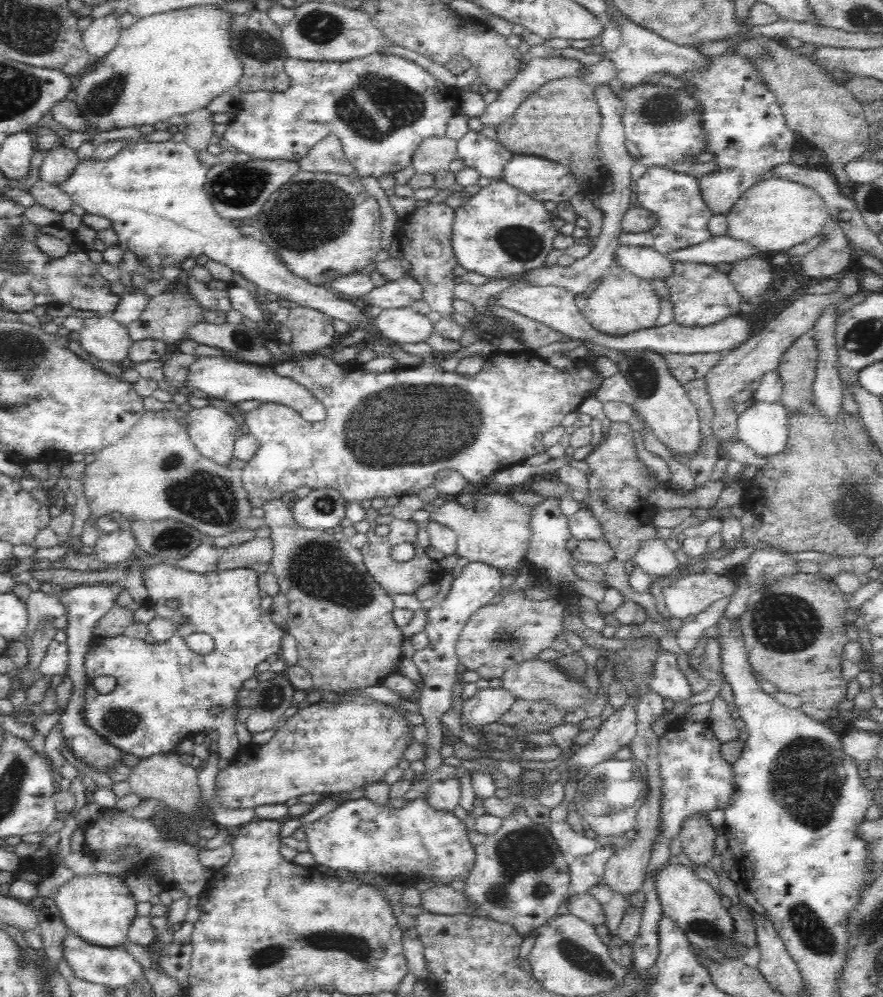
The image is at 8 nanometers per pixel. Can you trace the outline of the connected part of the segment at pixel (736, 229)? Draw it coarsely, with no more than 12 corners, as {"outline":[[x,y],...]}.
{"outline":[[770,176],[726,215],[731,238],[782,253],[819,236],[813,188]]}

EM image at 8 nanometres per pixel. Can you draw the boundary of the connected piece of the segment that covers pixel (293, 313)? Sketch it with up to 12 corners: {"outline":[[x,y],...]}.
{"outline":[[288,305],[284,321],[292,354],[332,344],[334,319],[314,308]]}

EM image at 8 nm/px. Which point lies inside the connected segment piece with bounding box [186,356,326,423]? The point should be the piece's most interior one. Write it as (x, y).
(218, 377)

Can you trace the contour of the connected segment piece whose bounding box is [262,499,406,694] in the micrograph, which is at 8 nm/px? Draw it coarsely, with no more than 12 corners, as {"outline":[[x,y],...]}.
{"outline":[[262,504],[313,690],[396,673],[406,638],[361,549]]}

